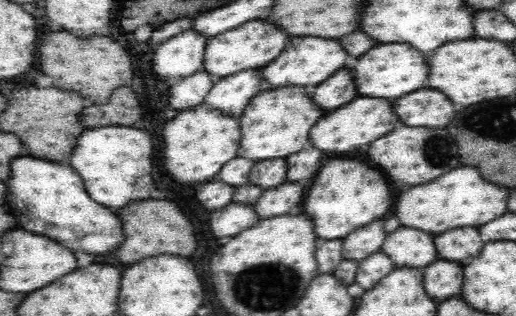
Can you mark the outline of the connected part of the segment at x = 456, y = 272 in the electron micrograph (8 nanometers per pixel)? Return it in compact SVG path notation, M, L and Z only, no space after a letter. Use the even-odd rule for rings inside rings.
M434 261L426 267L424 287L432 299L450 299L462 293L462 265L454 261Z

